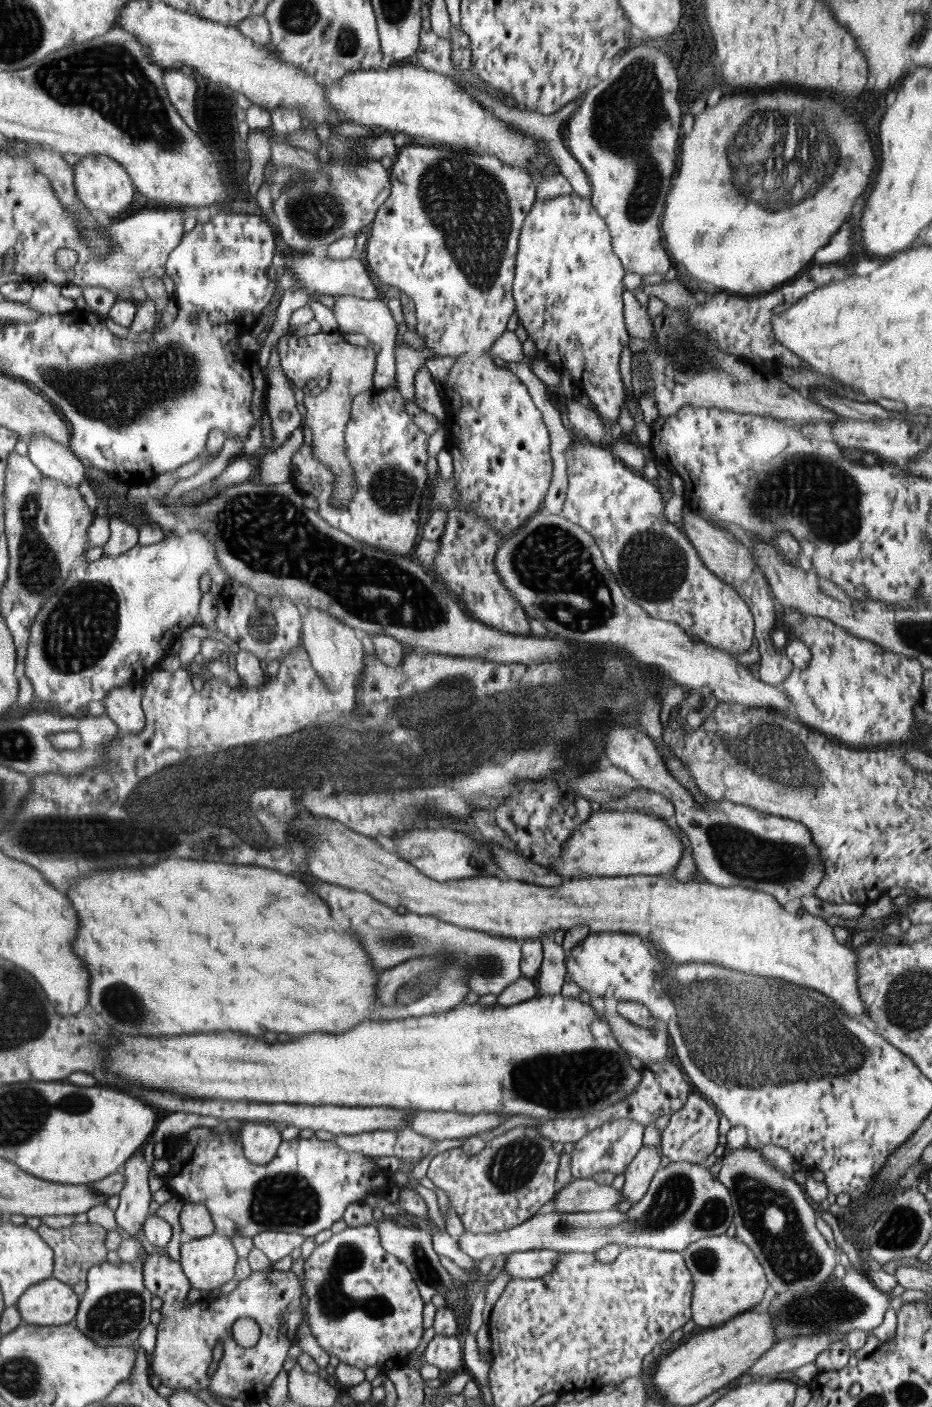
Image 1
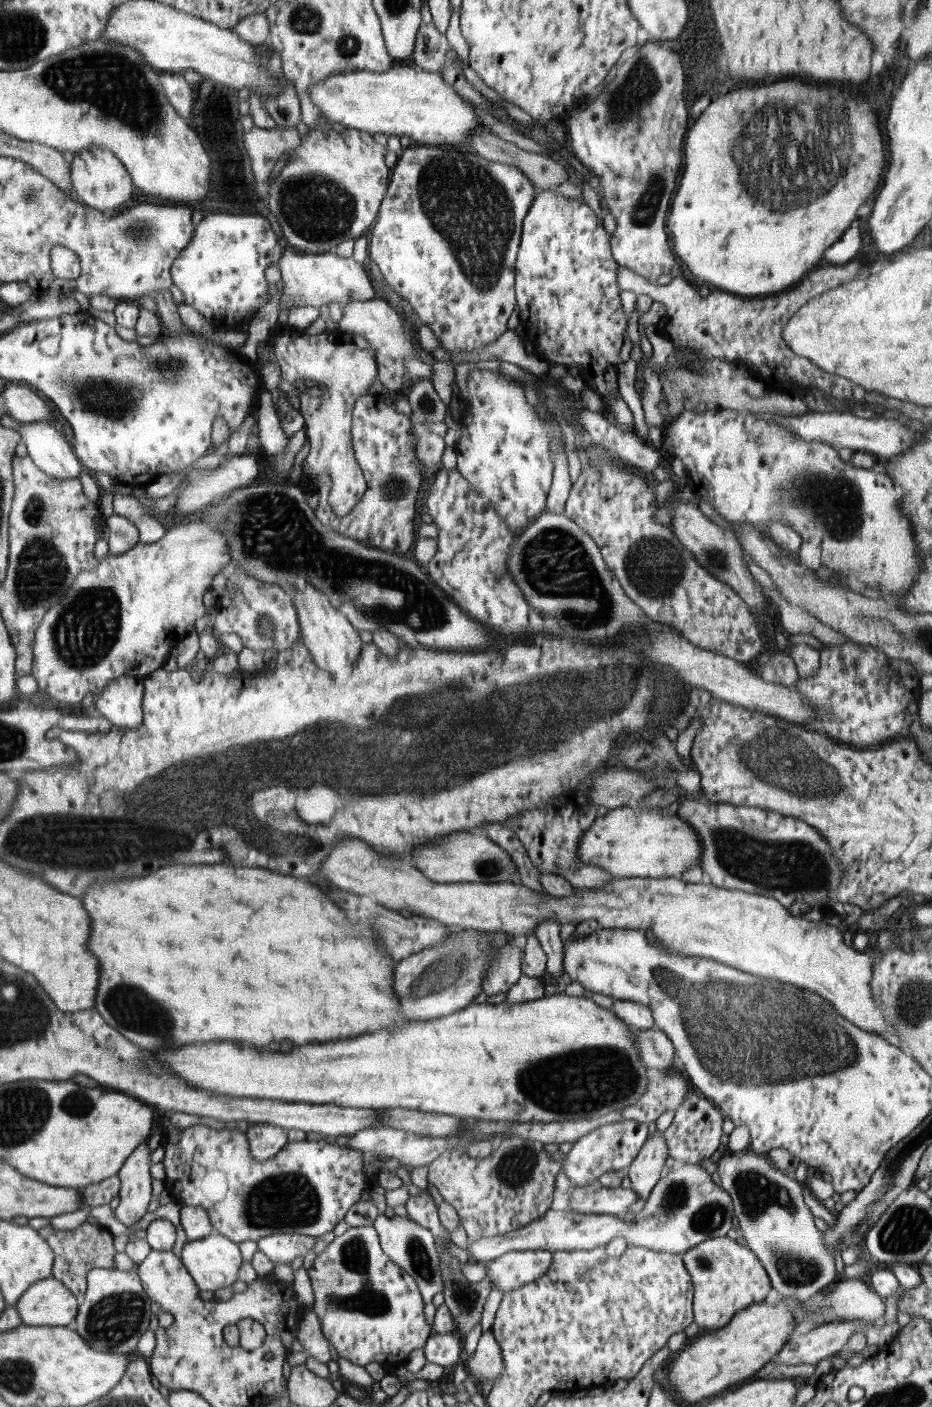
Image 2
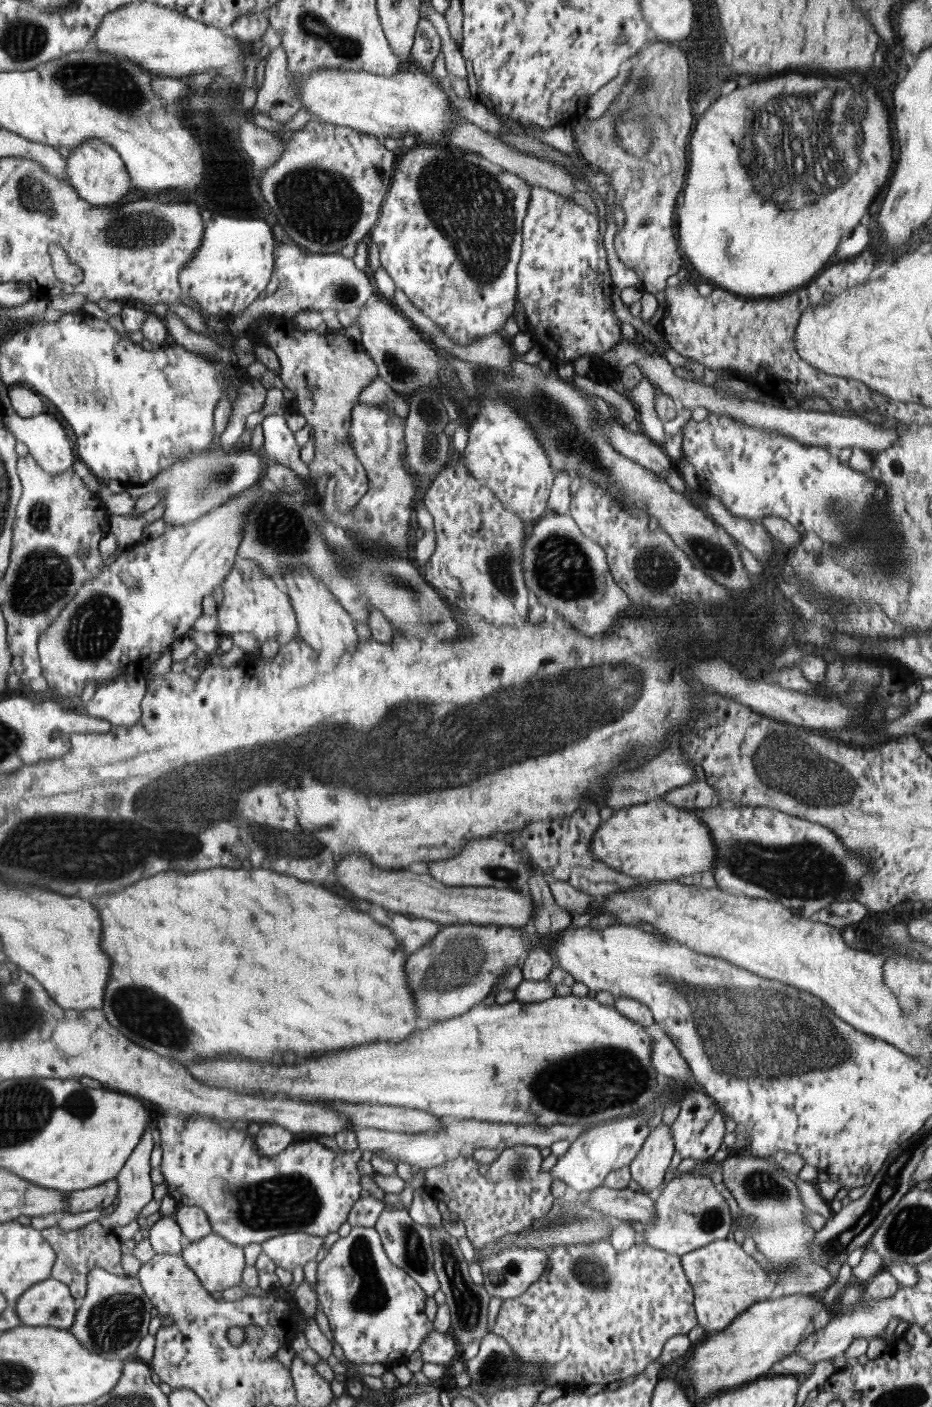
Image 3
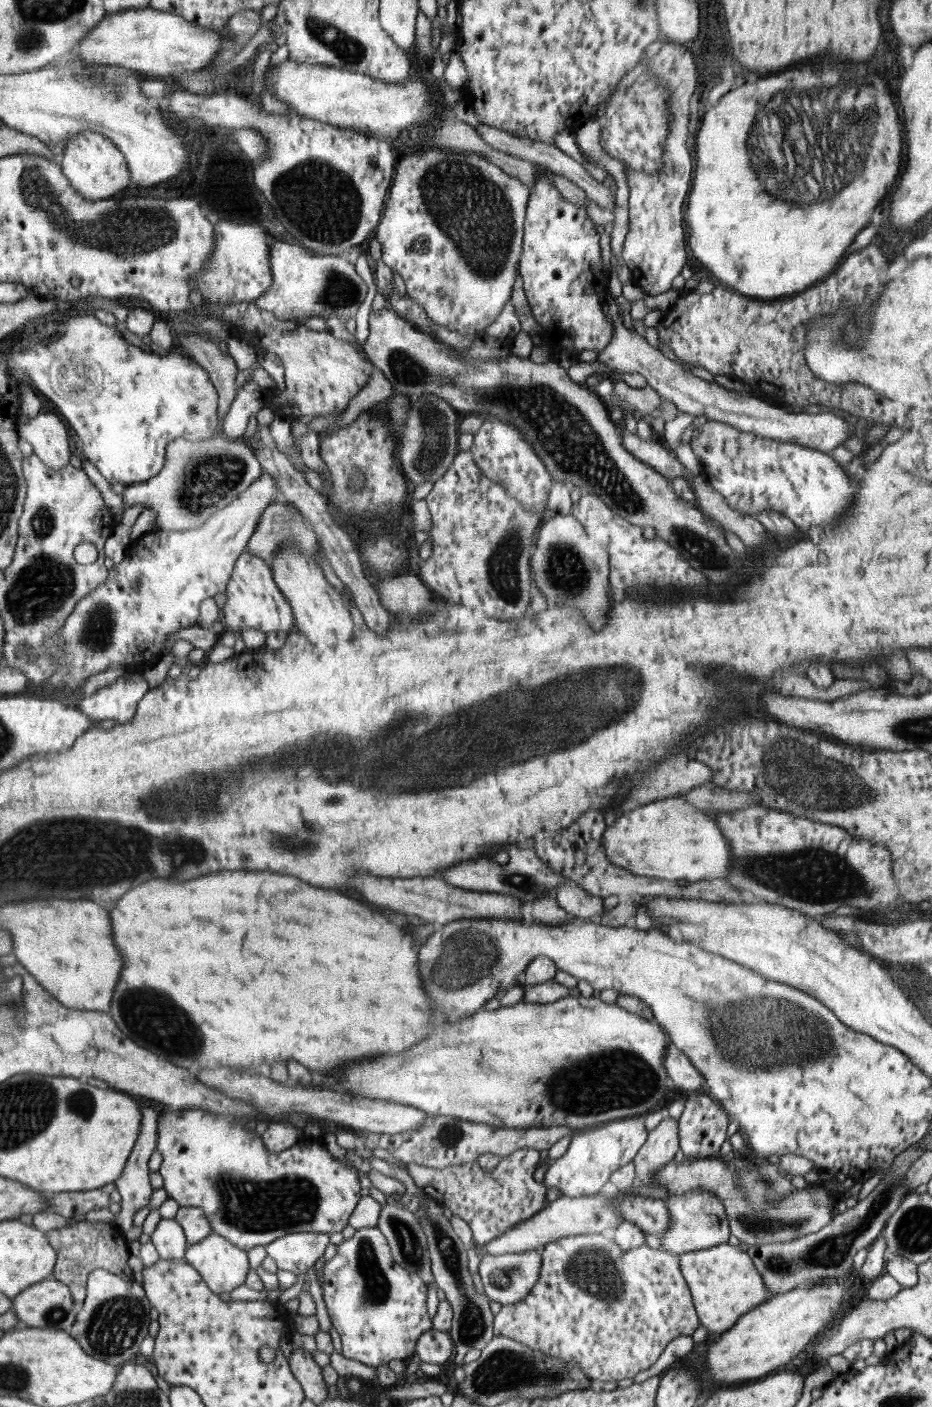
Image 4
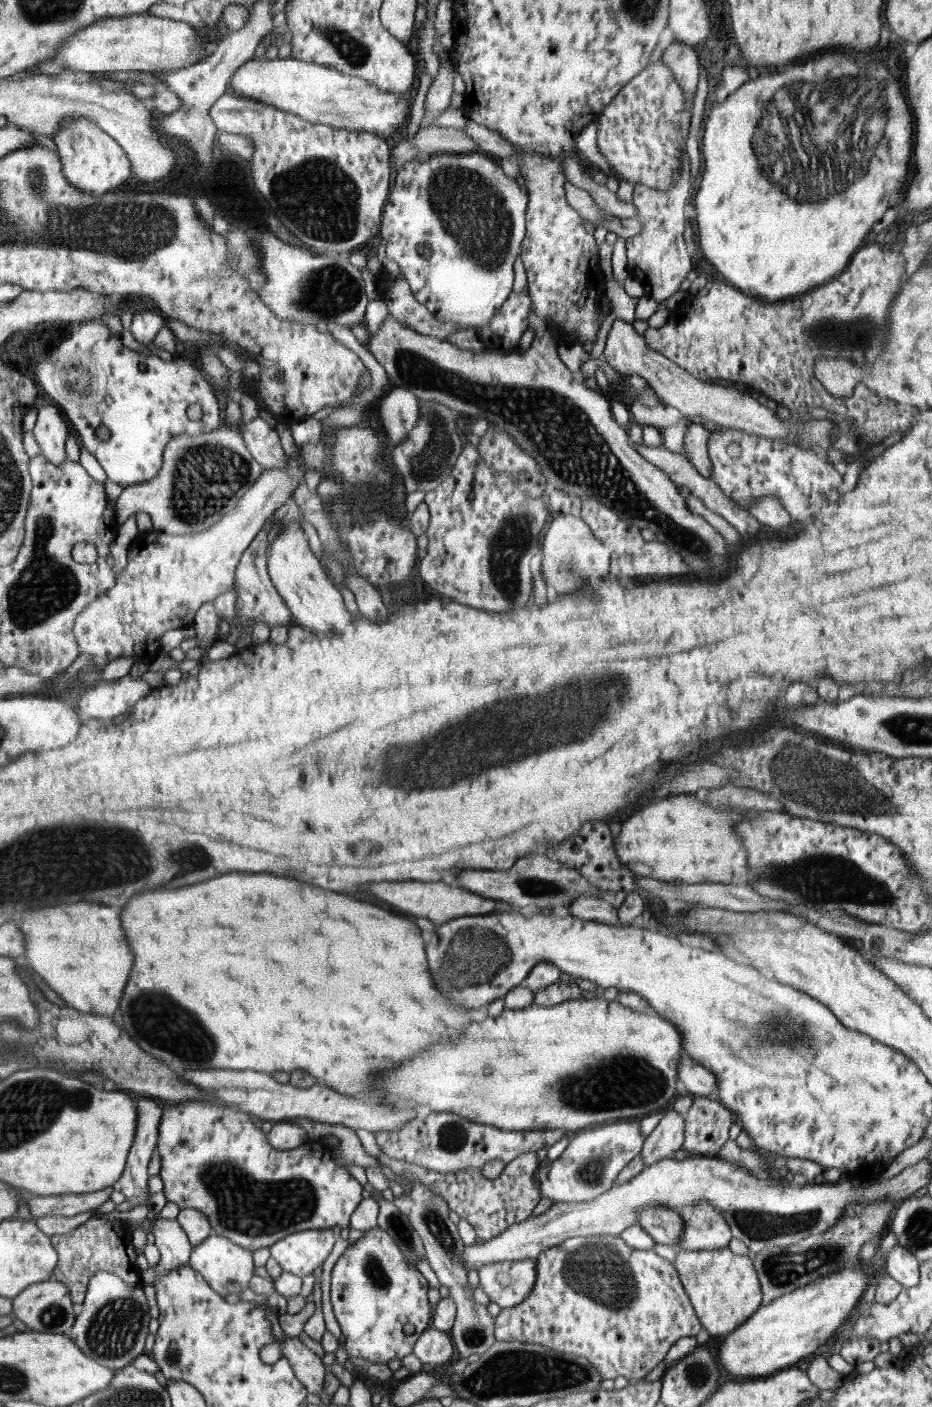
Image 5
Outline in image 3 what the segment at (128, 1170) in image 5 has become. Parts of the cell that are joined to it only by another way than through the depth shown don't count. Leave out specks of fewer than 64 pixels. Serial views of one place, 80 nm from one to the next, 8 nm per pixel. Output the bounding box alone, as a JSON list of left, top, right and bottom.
[97,1129,153,1228]

